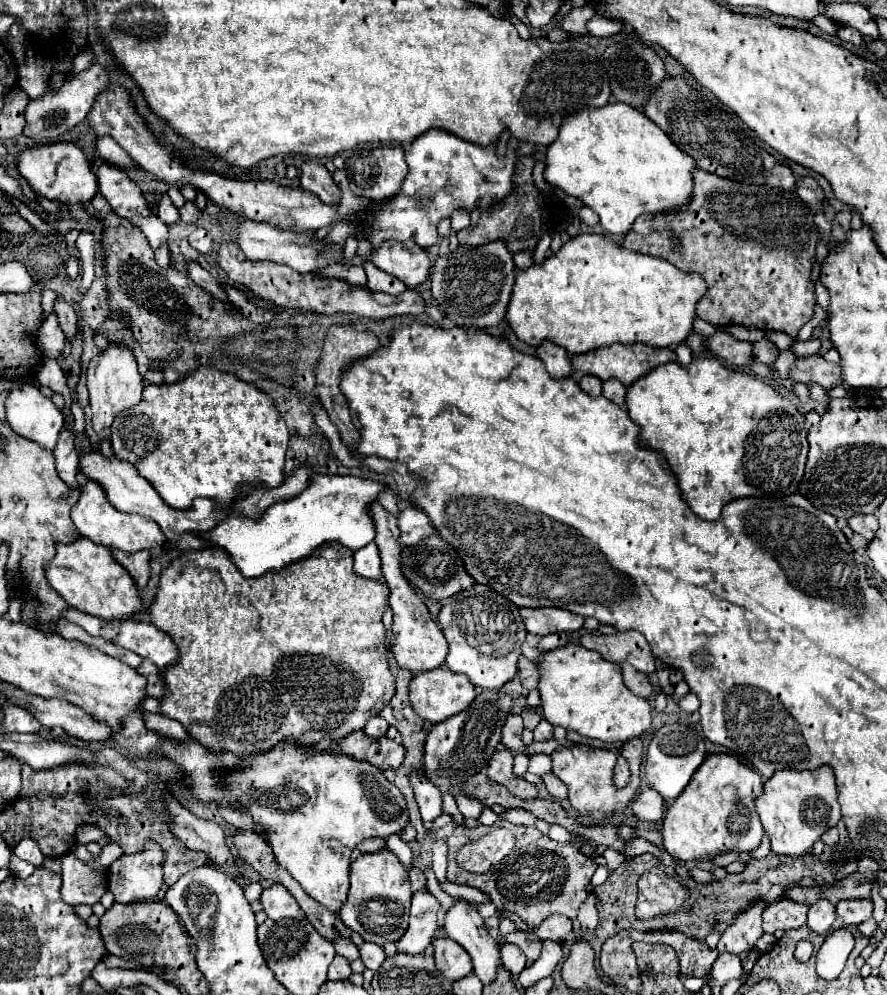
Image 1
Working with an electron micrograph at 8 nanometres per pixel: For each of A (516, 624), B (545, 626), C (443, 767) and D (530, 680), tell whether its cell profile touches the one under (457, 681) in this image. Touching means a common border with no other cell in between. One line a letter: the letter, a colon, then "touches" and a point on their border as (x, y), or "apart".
A: touches (462, 674)
B: apart
C: touches (459, 712)
D: apart

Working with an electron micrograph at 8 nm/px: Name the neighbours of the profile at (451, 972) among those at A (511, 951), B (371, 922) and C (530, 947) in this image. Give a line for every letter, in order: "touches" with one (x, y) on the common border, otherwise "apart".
A: apart
B: apart
C: apart

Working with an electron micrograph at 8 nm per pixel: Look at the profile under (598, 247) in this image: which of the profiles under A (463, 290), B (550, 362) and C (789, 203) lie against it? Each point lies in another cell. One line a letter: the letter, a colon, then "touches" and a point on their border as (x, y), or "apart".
A: touches (510, 294)
B: touches (555, 344)
C: touches (676, 268)

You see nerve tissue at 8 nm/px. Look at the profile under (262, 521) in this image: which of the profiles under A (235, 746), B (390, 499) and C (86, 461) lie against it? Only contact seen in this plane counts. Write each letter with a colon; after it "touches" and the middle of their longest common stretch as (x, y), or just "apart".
A: touches (284, 567)
B: touches (380, 492)
C: touches (212, 528)

